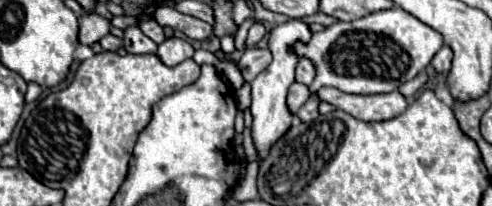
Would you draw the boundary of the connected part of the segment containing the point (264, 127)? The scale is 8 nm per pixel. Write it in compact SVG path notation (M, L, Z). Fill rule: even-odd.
M290 19L282 25L276 25L268 35L268 49L272 53L272 63L252 81L252 107L250 107L254 117L252 139L260 157L266 157L272 143L276 143L290 127L292 115L286 107L286 95L288 95L288 87L294 83L294 69L300 61L300 57L292 51L292 47L294 43L308 43L310 39L312 39L312 31L302 19Z

